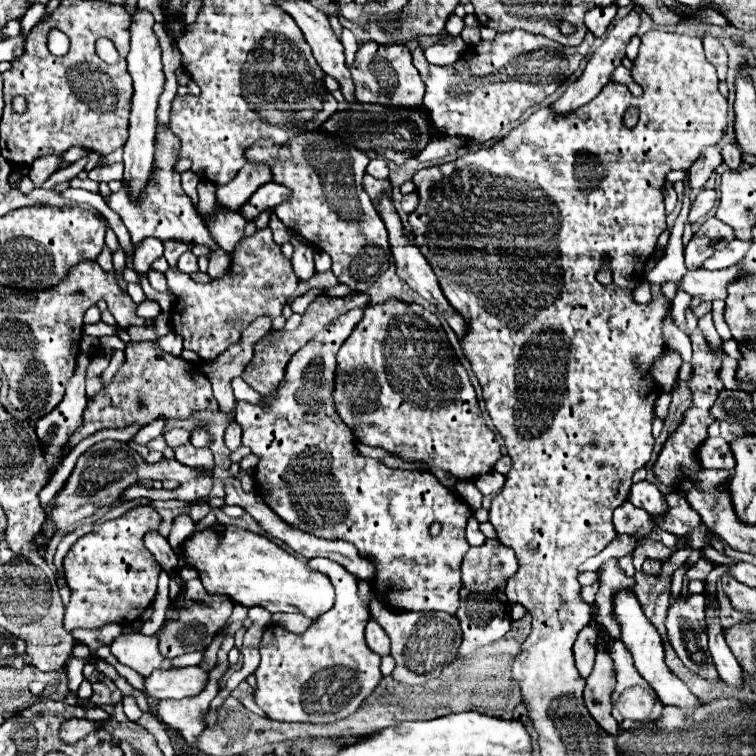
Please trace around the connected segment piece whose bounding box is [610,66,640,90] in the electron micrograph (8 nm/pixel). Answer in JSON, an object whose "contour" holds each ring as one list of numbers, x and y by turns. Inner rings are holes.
{"contour":[[618,66,618,68,610,74,610,82,622,82,622,84,626,84,630,90,640,90,640,86,636,86,634,80,632,80,630,70,624,68,624,66]]}

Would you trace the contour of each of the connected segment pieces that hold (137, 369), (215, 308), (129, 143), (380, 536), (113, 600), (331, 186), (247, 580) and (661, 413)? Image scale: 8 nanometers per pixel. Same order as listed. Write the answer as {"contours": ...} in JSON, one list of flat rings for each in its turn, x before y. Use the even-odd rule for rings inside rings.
{"contours":[[[130,342,124,350,126,354,126,362,118,368,114,380,104,386,98,394,94,394,94,398,88,400,86,410,84,410,84,422,82,426,70,436,68,444,64,446,64,452,70,452,82,438,104,430,104,428,126,428,130,424,148,424,160,416,164,416,166,420,172,418,188,418,194,410,206,410,206,408,216,408,216,398,212,396,212,388,208,378,200,372,194,370,194,364,186,362,184,358,176,358,168,352,164,352,156,342]],[[270,228,256,230,252,238,240,240,234,250,234,262,228,272,210,284,198,284,178,268,166,272,168,290,176,296,170,320,176,334,184,338,184,348,212,360,222,354,230,344,238,342,240,330,258,316,282,316,284,304,290,300,298,286,290,260,282,256,280,246,274,244]],[[138,10,132,16,130,24,130,52,126,56,128,72,134,80,134,98,132,98,132,112,130,112,130,136,124,144,124,182,128,184,132,200,140,196,146,188,148,176,152,172,152,160,154,160,154,134,156,134,156,108,158,98,164,90,164,72,162,72,162,60,160,60,160,46,158,38,152,30,154,16,148,10]],[[354,308,308,340,308,344,300,348,300,352,296,352,288,362,278,396,266,398,268,408,238,402,236,422,242,426,242,444,248,446,252,454,260,456,254,472,256,492,286,524,300,526,300,530,312,532,318,538,348,540,356,544,362,554,372,556,378,568,378,574,372,580,372,590,374,596,388,608,412,612,442,610,456,614,462,588,460,564,470,548,464,530,468,518,472,516,472,508,458,494,444,488,430,472,390,470,380,460,362,458,356,454,352,430,338,420,340,416,334,408,332,380,336,372,336,352,360,320,362,308],[432,522,440,522,442,526,438,536,430,536]],[[136,506,124,516,104,522,94,532,76,540,64,556,64,574,70,588,70,602,64,614,64,628,96,630,104,624,130,626,152,604,162,572,154,556,142,544,146,532,158,530,160,514,152,506]],[[314,130,286,144,262,138,252,144,244,156,248,162,270,166,272,182,290,188,290,198,274,208,276,216,290,230,296,228,296,232,318,250,330,254,332,272,340,284,356,292,366,292,380,274,388,270,388,232,362,188,362,176,370,162,366,152]],[[226,526,220,538,214,530,206,528,184,540,180,550,186,562,198,570,208,592,228,594,242,606,262,606,268,612,302,612,310,620,316,620,334,604,334,586,330,578,312,570,306,562,294,558,266,536]],[[662,392,655,402,654,412,656,416,664,420,667,416,671,403,671,394]]]}

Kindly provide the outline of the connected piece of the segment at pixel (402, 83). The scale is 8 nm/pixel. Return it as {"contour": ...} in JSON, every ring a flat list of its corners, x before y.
{"contour":[[366,42,358,48,356,60,350,68,352,80,356,86,356,100,364,104,380,104,392,108,420,110,424,98,424,82,418,70,412,64,412,56,406,46,380,46,374,42]]}

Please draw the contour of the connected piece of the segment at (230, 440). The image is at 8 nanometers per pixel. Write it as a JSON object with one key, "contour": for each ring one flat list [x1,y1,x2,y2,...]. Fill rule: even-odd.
{"contour":[[230,422,228,428,226,428,226,434,224,434,224,440,226,440,226,446,230,450,236,450,240,446,240,426]]}

